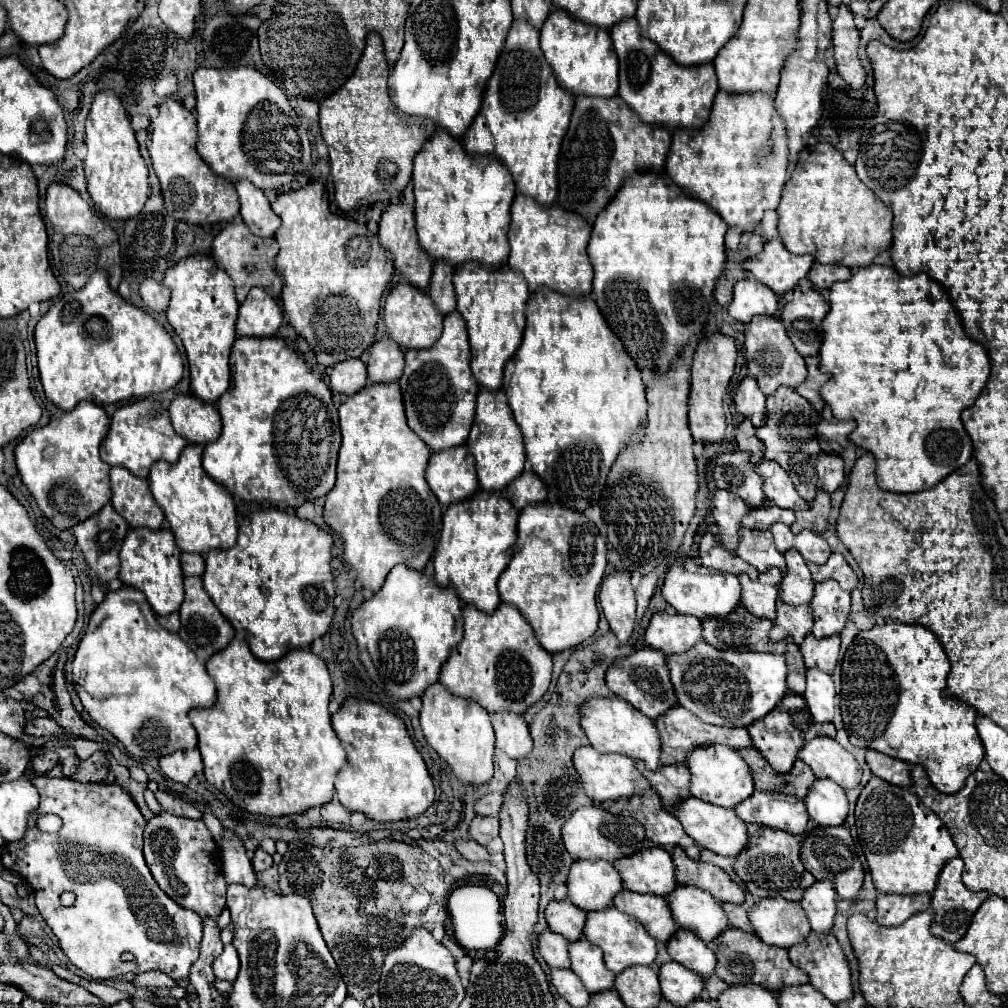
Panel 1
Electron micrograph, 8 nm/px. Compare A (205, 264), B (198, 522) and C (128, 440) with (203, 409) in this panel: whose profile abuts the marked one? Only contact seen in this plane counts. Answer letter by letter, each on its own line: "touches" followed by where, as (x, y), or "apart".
A: touches (202, 399)
B: touches (195, 443)
C: touches (173, 427)

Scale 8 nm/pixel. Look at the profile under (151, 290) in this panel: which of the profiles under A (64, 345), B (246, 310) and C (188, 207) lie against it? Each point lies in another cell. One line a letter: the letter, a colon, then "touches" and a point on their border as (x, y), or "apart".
A: touches (148, 310)
B: apart
C: apart

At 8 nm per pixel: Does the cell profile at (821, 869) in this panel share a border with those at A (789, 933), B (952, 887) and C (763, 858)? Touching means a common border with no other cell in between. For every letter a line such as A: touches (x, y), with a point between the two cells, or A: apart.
A: apart
B: apart
C: touches (802, 863)

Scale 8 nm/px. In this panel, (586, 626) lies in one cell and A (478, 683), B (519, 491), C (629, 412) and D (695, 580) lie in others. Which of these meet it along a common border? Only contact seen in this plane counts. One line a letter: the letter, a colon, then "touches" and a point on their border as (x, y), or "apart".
A: touches (528, 623)
B: touches (532, 504)
C: touches (565, 506)
D: apart

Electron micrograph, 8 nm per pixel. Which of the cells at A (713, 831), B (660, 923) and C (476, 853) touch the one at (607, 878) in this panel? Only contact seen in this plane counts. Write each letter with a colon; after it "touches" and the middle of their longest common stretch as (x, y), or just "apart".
A: apart
B: touches (615, 895)
C: apart

